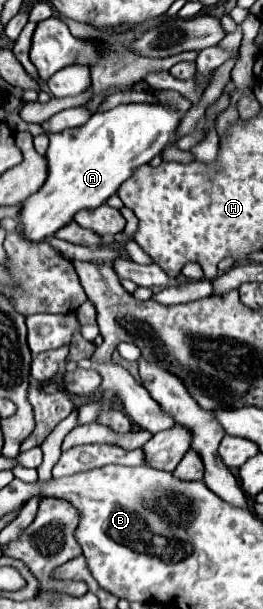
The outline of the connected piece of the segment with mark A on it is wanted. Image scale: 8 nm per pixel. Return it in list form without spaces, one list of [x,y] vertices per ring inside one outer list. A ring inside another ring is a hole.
[[[163,102],[119,104],[111,110],[95,112],[79,128],[47,134],[51,140],[45,154],[49,176],[43,188],[23,202],[23,236],[31,242],[41,242],[45,236],[51,236],[69,224],[75,212],[101,206],[139,166],[149,164],[175,140],[181,118],[183,116],[175,106]]]

